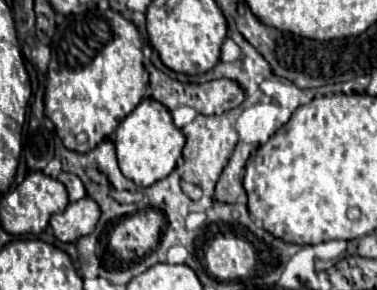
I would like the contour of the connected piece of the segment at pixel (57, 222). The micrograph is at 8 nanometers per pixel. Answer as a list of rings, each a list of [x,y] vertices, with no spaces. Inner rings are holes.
[[[82,198],[78,202],[70,202],[68,208],[50,218],[50,226],[54,236],[60,242],[76,242],[78,238],[90,234],[100,218],[100,208],[92,198]]]

